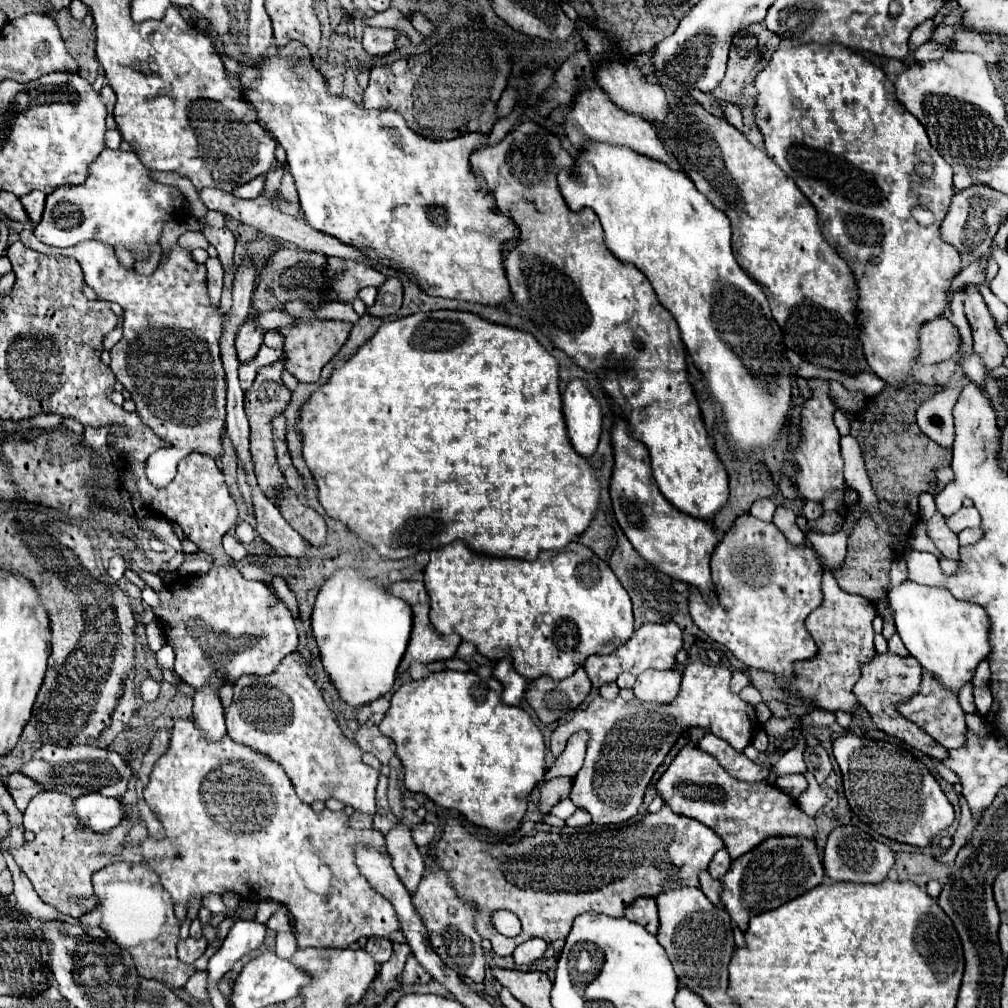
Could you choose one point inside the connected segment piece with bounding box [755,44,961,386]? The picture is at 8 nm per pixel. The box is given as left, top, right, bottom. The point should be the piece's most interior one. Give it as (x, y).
(830, 119)

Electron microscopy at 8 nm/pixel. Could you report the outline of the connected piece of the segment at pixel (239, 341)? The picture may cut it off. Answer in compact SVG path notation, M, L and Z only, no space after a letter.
M253 310L245 318L245 322L241 324L241 328L237 330L237 336L235 336L237 358L241 364L247 364L257 356L257 352L263 344L263 336L265 336L265 330L261 330L257 326L257 310Z

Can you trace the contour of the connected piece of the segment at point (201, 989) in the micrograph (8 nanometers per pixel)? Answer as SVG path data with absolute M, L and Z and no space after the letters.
M195 972L187 984L185 984L185 992L195 998L197 1002L209 1002L209 992L207 992L207 986L209 986L209 978L207 978L207 972Z

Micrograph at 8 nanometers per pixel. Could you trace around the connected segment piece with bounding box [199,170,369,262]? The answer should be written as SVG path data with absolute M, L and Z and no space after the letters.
M271 170L267 174L267 182L265 182L265 190L263 194L259 194L257 198L253 200L243 200L243 198L237 198L233 194L227 194L227 192L221 192L217 188L203 188L199 192L199 198L201 202L209 208L209 210L217 210L225 216L231 216L243 224L249 224L249 226L255 226L259 232L263 234L269 234L273 238L279 238L283 242L293 242L299 250L309 250L309 252L319 252L319 254L325 254L325 256L335 256L335 258L345 258L345 260L359 260L359 262L369 262L369 256L365 256L361 250L349 246L349 244L341 244L337 238L333 236L327 236L327 234L321 234L321 232L315 232L313 228L307 226L305 220L297 220L293 216L287 216L283 212L279 212L275 206L273 206L273 194L277 194L279 190L279 184L281 184L281 178L283 178L283 170Z

